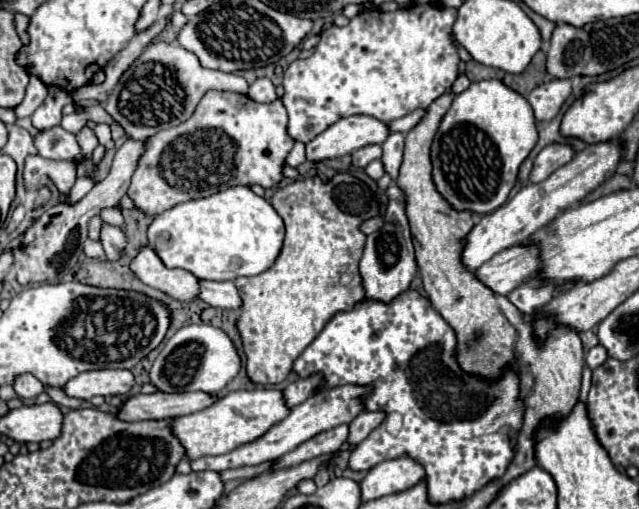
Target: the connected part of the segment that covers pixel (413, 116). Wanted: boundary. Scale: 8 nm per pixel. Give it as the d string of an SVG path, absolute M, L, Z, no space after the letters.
M417 109L417 111L413 111L413 113L409 113L409 115L401 117L401 119L395 119L393 123L389 123L389 129L391 131L399 131L399 133L409 133L423 117L425 117L425 109Z

